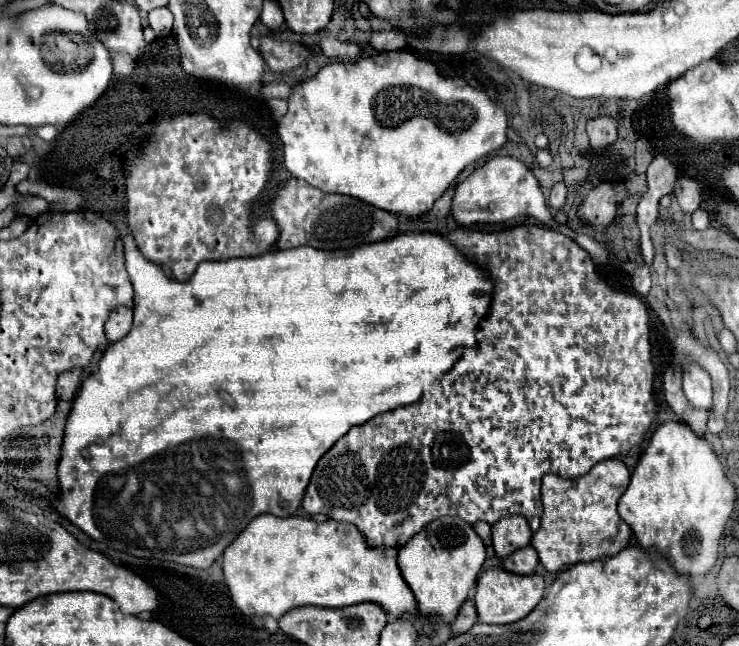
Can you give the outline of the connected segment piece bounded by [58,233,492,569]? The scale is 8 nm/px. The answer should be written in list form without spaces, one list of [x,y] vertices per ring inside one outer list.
[[[404,233],[390,241],[380,241],[380,243],[360,245],[356,249],[340,249],[340,251],[318,251],[312,247],[296,247],[296,249],[284,249],[284,251],[276,249],[276,251],[270,251],[258,257],[246,257],[246,259],[242,257],[242,259],[228,259],[228,261],[210,261],[210,263],[200,263],[196,273],[186,283],[168,279],[156,263],[150,263],[148,259],[144,259],[132,235],[124,237],[124,255],[126,255],[126,269],[128,269],[130,281],[134,285],[134,295],[136,295],[134,297],[134,325],[124,339],[112,343],[106,349],[106,353],[100,359],[98,373],[94,373],[82,383],[78,397],[74,399],[74,405],[72,405],[72,411],[64,429],[64,443],[62,443],[62,455],[60,455],[60,465],[58,465],[58,481],[62,489],[60,511],[94,541],[106,541],[112,549],[130,553],[134,557],[162,557],[164,559],[168,557],[168,553],[162,547],[156,547],[160,545],[158,539],[142,539],[142,527],[134,527],[134,521],[130,519],[134,513],[130,511],[130,507],[134,507],[136,495],[124,495],[124,469],[150,461],[158,457],[160,453],[164,453],[168,447],[176,447],[182,443],[190,443],[190,447],[194,443],[194,447],[190,449],[190,461],[194,461],[194,455],[200,457],[200,449],[198,449],[200,439],[206,439],[206,437],[228,439],[238,445],[240,457],[244,459],[244,469],[246,469],[246,473],[240,473],[242,487],[238,491],[236,489],[228,491],[218,471],[210,467],[206,471],[200,471],[196,465],[190,463],[190,487],[198,487],[200,491],[200,493],[194,493],[194,505],[196,509],[200,509],[198,521],[200,521],[202,533],[206,533],[206,529],[212,529],[212,539],[208,539],[208,543],[200,543],[200,563],[198,559],[194,559],[190,547],[188,547],[188,553],[180,553],[180,555],[176,553],[176,561],[186,563],[186,565],[198,565],[200,569],[210,567],[222,555],[226,545],[256,515],[262,515],[262,513],[272,513],[278,517],[296,515],[314,465],[344,433],[350,431],[352,425],[366,423],[368,419],[380,413],[418,401],[424,393],[424,385],[428,387],[428,383],[440,379],[440,375],[444,375],[464,355],[466,347],[474,345],[478,323],[488,311],[490,293],[492,293],[490,279],[480,269],[476,269],[472,261],[464,259],[464,255],[456,251],[454,245],[450,245],[438,233]]]

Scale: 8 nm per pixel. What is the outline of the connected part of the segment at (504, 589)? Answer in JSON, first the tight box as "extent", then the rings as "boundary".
{"extent":[476,569,544,625],"boundary":[[[486,569],[476,583],[476,611],[478,611],[478,621],[480,623],[490,623],[490,625],[506,625],[506,623],[516,623],[522,617],[526,617],[542,599],[544,595],[544,579],[540,575],[514,575],[504,569]]]}

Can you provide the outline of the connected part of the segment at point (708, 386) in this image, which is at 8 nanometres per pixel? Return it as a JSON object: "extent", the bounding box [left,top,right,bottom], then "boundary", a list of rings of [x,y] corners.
{"extent":[684,365,712,409],"boundary":[[[696,365],[684,369],[684,395],[692,407],[710,409],[712,407],[712,381],[708,373]]]}

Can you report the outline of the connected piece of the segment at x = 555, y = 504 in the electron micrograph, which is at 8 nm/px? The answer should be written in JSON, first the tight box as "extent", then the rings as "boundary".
{"extent":[532,459,630,573],"boundary":[[[604,459],[596,463],[586,475],[578,479],[562,479],[558,475],[544,475],[542,479],[542,523],[532,537],[532,547],[538,551],[540,563],[546,571],[558,573],[580,561],[616,555],[630,539],[630,527],[620,519],[616,505],[626,491],[630,479],[628,469],[618,459]]]}

